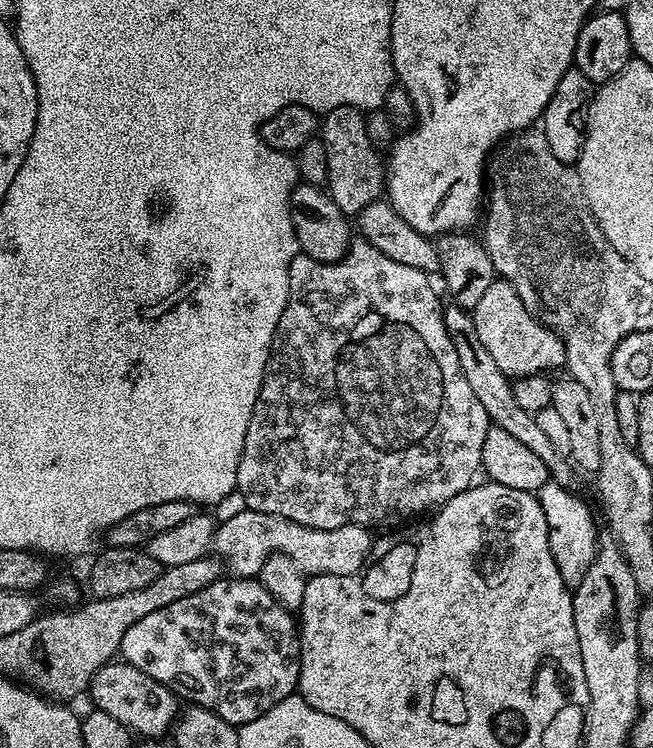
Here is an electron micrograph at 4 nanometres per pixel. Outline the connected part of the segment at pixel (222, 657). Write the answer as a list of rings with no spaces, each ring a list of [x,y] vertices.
[[[221,578],[186,598],[178,598],[176,602],[170,602],[168,606],[154,610],[154,614],[146,614],[146,618],[134,622],[134,626],[126,630],[120,643],[119,655],[138,670],[150,674],[150,678],[169,685],[181,701],[188,700],[184,702],[197,708],[208,708],[211,712],[216,712],[218,718],[237,726],[254,722],[254,718],[266,714],[278,702],[287,701],[291,697],[289,696],[291,692],[297,691],[300,683],[300,638],[297,621],[293,613],[280,605],[274,598],[274,594],[270,594],[270,590],[262,587],[259,579],[256,578]]]

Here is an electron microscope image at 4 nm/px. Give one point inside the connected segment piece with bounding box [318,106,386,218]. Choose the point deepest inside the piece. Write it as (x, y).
(366, 181)

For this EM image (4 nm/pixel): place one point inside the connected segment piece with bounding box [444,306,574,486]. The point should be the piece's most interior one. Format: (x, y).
(490, 385)

